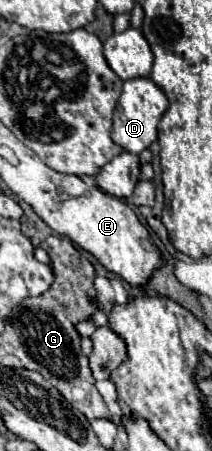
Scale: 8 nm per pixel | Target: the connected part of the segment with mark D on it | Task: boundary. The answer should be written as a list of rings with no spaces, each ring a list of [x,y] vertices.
[[[136,77],[124,81],[122,95],[118,99],[118,105],[114,109],[114,127],[112,127],[112,139],[130,153],[140,153],[150,143],[158,139],[158,123],[168,109],[168,97],[164,91],[150,79],[150,77]]]

